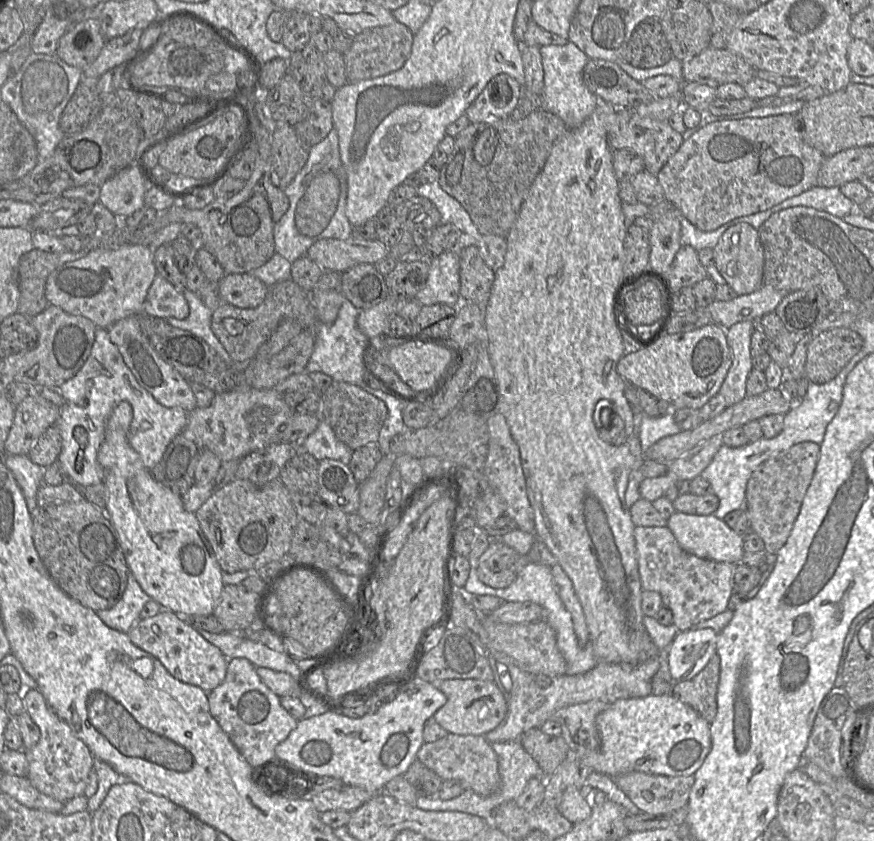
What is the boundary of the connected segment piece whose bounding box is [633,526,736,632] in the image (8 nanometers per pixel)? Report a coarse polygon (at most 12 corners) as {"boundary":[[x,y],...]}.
{"boundary":[[634,528],[642,590],[686,631],[725,611],[736,564]]}

